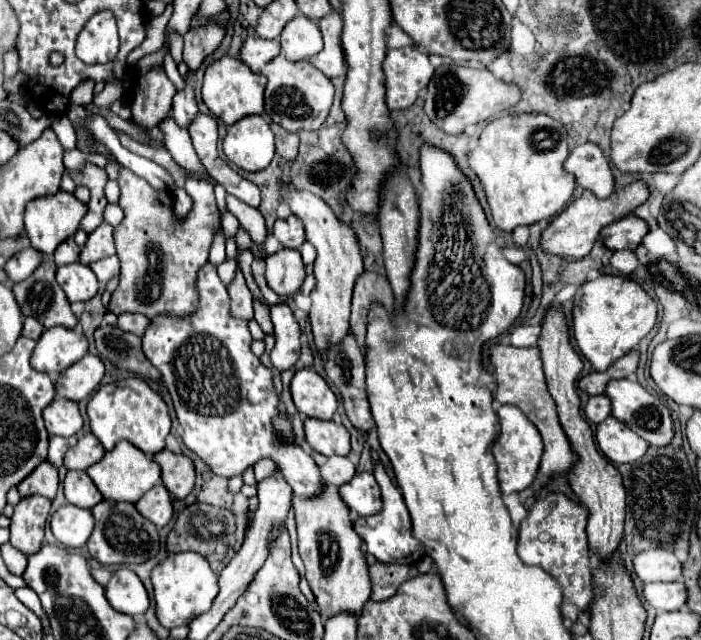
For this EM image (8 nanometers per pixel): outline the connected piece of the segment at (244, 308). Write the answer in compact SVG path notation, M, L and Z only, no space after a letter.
M237 270L237 276L227 290L231 296L231 316L243 318L245 322L253 320L253 298L251 298L251 292L245 284L245 278L239 270Z

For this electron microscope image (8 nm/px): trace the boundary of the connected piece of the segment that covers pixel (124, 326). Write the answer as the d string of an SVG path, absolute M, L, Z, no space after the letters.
M121 314L117 326L123 332L135 332L135 336L143 336L147 326L149 326L149 320L141 314Z

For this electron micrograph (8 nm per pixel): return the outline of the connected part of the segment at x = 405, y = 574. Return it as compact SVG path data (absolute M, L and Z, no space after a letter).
M377 562L369 566L369 576L371 576L371 600L387 600L397 594L397 588L415 578L419 574L417 566L403 566L403 564L383 564Z

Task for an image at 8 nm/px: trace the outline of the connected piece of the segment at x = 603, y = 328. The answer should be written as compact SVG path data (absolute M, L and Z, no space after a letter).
M601 274L595 280L587 280L575 294L573 310L573 334L583 356L595 370L607 370L617 358L625 356L631 348L645 338L657 320L657 306L653 298L633 280L621 276Z

